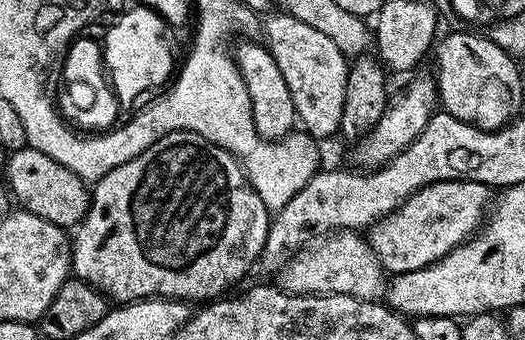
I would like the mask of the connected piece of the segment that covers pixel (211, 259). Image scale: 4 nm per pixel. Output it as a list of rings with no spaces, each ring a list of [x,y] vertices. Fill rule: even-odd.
[[[173,131],[168,133],[164,137],[160,137],[157,141],[148,149],[144,149],[144,153],[140,153],[136,157],[132,157],[132,161],[128,161],[124,165],[119,167],[111,167],[105,172],[107,175],[99,181],[98,184],[93,184],[90,191],[90,207],[86,211],[86,216],[82,218],[81,223],[78,224],[76,230],[72,235],[72,271],[77,278],[81,279],[83,283],[91,283],[97,291],[101,291],[106,296],[107,300],[113,301],[115,304],[121,305],[123,303],[136,303],[140,299],[152,299],[155,297],[161,297],[163,299],[181,299],[183,301],[195,301],[194,299],[202,299],[201,301],[214,301],[219,297],[225,296],[226,291],[233,283],[238,283],[246,274],[250,271],[250,266],[257,264],[262,257],[262,250],[266,244],[266,238],[270,232],[270,225],[272,222],[272,213],[264,205],[264,201],[260,201],[260,197],[254,192],[253,187],[246,182],[246,177],[242,173],[242,166],[238,164],[237,159],[230,154],[229,151],[220,149],[216,144],[208,142],[202,135],[197,135],[191,131]]]

